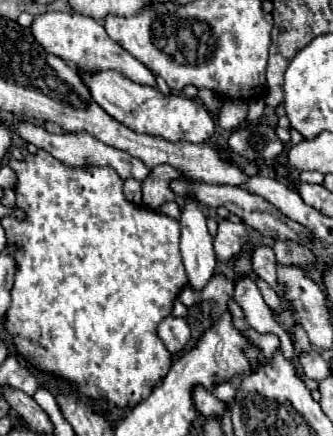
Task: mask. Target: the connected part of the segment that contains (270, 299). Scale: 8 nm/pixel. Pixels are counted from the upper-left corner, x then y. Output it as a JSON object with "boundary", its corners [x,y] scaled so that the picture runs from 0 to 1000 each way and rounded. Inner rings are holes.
{"boundary":[[[772,640],[772,658],[778,658],[778,667],[784,667],[784,677],[790,677],[790,686],[796,686],[796,695],[820,709],[820,713],[832,713],[832,718],[844,718],[850,709],[844,709],[844,690],[838,690],[838,681],[832,681],[832,672],[796,649],[796,644],[784,644],[784,640]]]}

